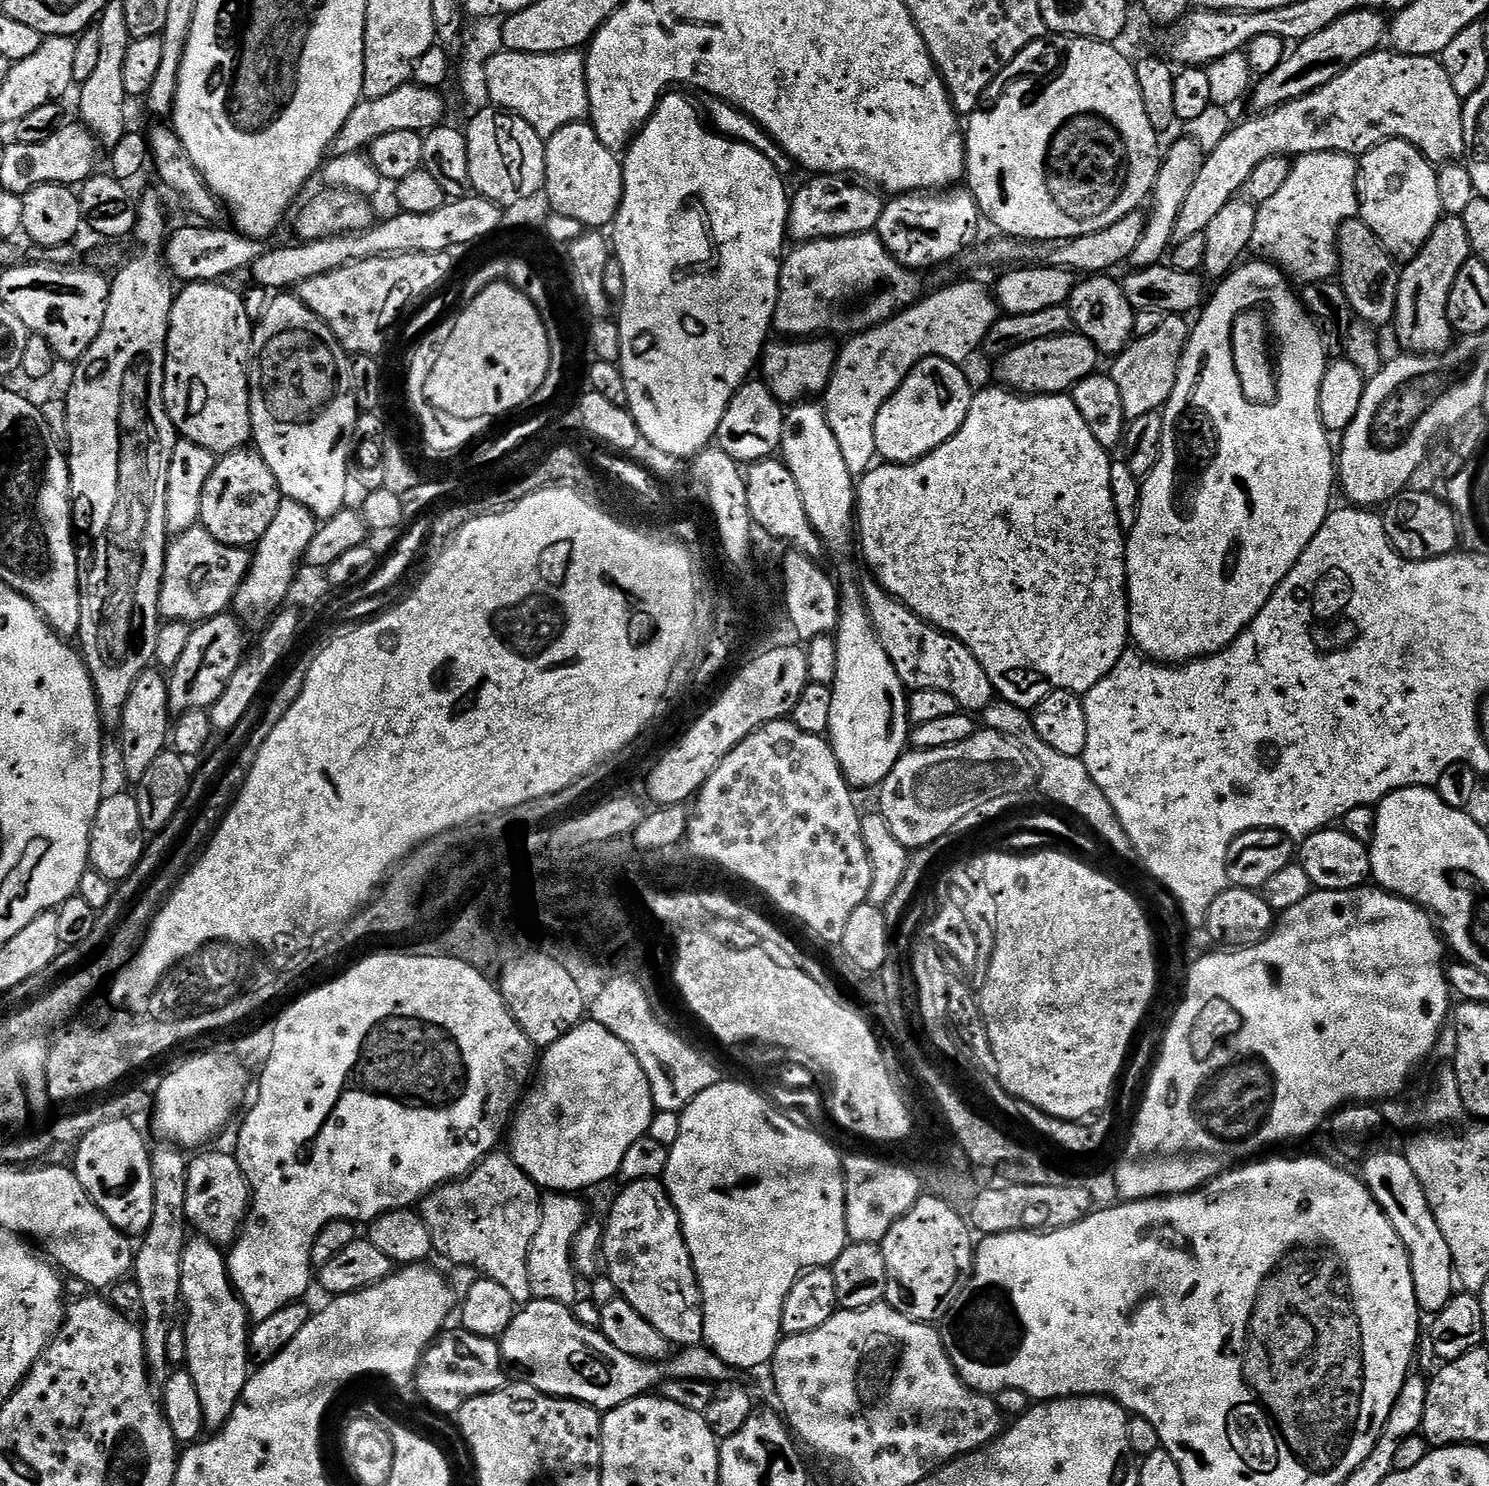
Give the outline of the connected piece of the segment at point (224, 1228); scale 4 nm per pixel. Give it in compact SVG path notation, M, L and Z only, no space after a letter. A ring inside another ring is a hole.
M204 1150L188 1161L186 1178L186 1218L203 1239L217 1246L231 1246L239 1236L244 1217L248 1214L250 1193L248 1179L242 1174L235 1155ZM201 1155L201 1156L200 1156ZM196 1156L196 1157L195 1157ZM225 1244L225 1245L224 1245Z

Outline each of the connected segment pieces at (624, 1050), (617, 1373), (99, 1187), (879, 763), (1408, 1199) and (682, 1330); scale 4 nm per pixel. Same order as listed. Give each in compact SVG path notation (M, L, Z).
M591 1018L543 1049L534 1084L537 1088L527 1089L511 1121L510 1155L541 1189L556 1194L576 1194L581 1191L579 1188L592 1188L611 1176L615 1177L622 1166L622 1158L626 1158L626 1150L630 1150L638 1138L648 1134L654 1109L646 1070L642 1070L638 1058L634 1058L630 1046L626 1046L622 1038L610 1034L606 1026Z
M533 1298L517 1311L510 1326L499 1337L500 1352L509 1365L517 1364L525 1372L527 1383L533 1384L547 1396L560 1396L563 1400L577 1400L597 1410L617 1408L634 1398L651 1393L665 1379L661 1365L656 1362L630 1358L618 1346L610 1346L606 1337L595 1328L588 1328L576 1320L571 1307L549 1300Z
M128 1118L107 1120L96 1128L92 1128L80 1138L75 1145L76 1164L74 1171L78 1182L90 1194L90 1198L110 1218L110 1222L119 1232L132 1238L143 1237L150 1226L150 1218L154 1218L154 1182L150 1174L150 1148L144 1145L144 1136L135 1128L133 1121Z
M848 580L839 585L838 593L841 616L834 633L838 646L838 674L830 685L832 701L826 736L849 785L856 790L875 789L883 784L890 770L894 770L909 743L909 693L874 630L861 585Z
M1376 1152L1365 1155L1364 1185L1370 1190L1378 1206L1390 1218L1390 1226L1398 1230L1398 1238L1402 1238L1402 1246L1410 1254L1410 1274L1414 1274L1414 1298L1418 1298L1421 1313L1435 1314L1452 1301L1454 1295L1454 1269L1450 1246L1446 1246L1446 1238L1442 1230L1438 1230L1438 1222L1430 1210L1430 1202L1424 1193L1422 1182L1418 1182L1418 1174L1414 1174L1414 1166L1410 1166L1407 1155L1396 1152Z
M639 1180L633 1184L625 1183L624 1189L616 1196L616 1201L612 1204L612 1209L608 1212L608 1222L603 1225L603 1241L602 1241L602 1260L608 1269L606 1275L612 1279L617 1293L625 1300L630 1302L630 1306L634 1306L634 1310L638 1310L638 1314L642 1314L642 1318L646 1318L646 1322L650 1322L650 1326L654 1326L654 1330L658 1330L658 1334L662 1334L662 1338L668 1340L669 1345L679 1346L680 1348L695 1348L705 1343L704 1338L704 1303L700 1297L700 1287L698 1286L698 1278L696 1271L692 1265L690 1258L690 1250L684 1241L684 1235L680 1229L680 1216L676 1213L675 1206L668 1196L668 1189L664 1187L660 1180Z

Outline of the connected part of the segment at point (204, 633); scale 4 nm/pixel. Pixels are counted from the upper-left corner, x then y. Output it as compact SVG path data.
M221 614L193 627L182 658L178 658L167 677L169 713L179 714L195 708L208 710L218 702L218 698L222 698L222 690L226 690L234 670L246 655L246 644L244 648L236 624L238 620L235 615Z

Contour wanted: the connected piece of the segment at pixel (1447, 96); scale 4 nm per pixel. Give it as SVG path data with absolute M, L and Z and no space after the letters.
M1377 50L1354 62L1354 66L1326 82L1326 86L1322 86L1317 92L1251 118L1253 120L1226 133L1217 142L1216 149L1205 155L1202 170L1198 170L1198 178L1194 181L1190 194L1186 194L1186 202L1182 202L1182 210L1172 231L1173 245L1186 242L1186 238L1191 238L1194 234L1204 234L1206 226L1214 222L1214 214L1218 214L1222 206L1232 201L1243 189L1250 174L1254 174L1256 167L1271 156L1295 158L1311 152L1344 152L1347 156L1359 157L1383 140L1404 140L1407 144L1413 144L1433 166L1459 161L1466 152L1463 103L1460 96L1454 94L1454 86L1450 86L1450 77L1440 65L1439 59L1431 56L1402 56L1388 50Z

